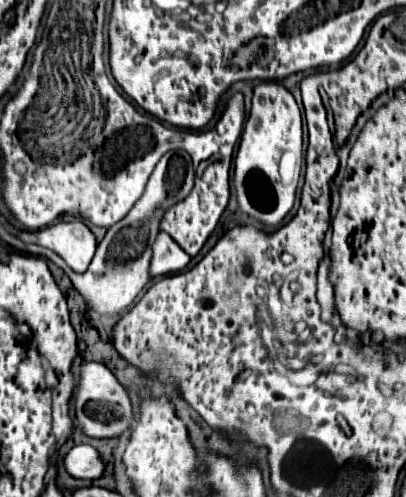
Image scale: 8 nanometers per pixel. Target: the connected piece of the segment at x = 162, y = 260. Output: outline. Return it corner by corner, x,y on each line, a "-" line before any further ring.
160,232
154,246
152,246
152,262
150,262
150,278
174,274
186,268
190,256
172,242
166,232

